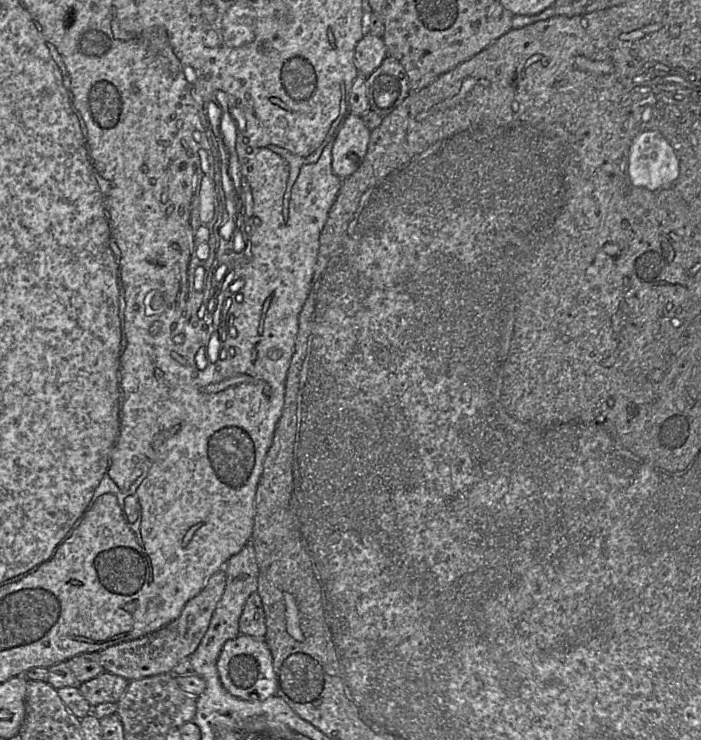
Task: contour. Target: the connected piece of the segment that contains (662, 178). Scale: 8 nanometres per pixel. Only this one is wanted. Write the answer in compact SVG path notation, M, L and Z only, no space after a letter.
M643 132L632 143L629 175L633 185L660 190L674 184L679 163L670 141L658 132Z

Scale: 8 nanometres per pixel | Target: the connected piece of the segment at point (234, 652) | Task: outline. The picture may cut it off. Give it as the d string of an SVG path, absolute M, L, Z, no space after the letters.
M239 634L235 639L228 640L224 644L217 660L217 671L225 689L238 698L243 700L265 700L270 696L276 695L272 654L265 641L261 638Z

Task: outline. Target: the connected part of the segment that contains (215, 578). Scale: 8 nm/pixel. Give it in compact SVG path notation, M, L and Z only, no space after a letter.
M219 570L208 579L201 592L186 603L180 616L174 621L138 639L125 641L98 651L104 670L128 681L171 673L182 660L189 659L199 646L216 605L223 595L225 584L226 574L223 570Z

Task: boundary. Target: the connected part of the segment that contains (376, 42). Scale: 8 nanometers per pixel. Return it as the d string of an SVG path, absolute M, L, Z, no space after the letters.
M366 32L355 47L355 66L358 75L368 77L377 69L387 56L386 45L382 37Z

